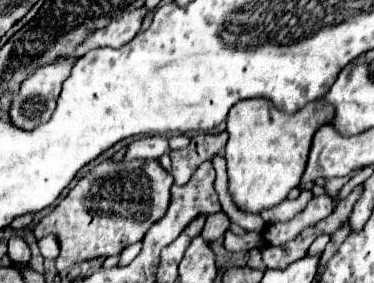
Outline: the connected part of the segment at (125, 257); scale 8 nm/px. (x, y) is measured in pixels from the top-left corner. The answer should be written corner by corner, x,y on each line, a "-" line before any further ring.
133,243
127,249
123,249
119,253
119,265
129,265
139,255
139,251
141,251
141,243

